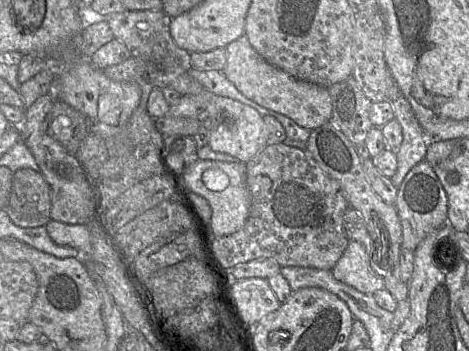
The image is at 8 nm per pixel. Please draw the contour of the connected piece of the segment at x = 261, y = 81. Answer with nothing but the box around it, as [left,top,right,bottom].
[223,34,332,130]

